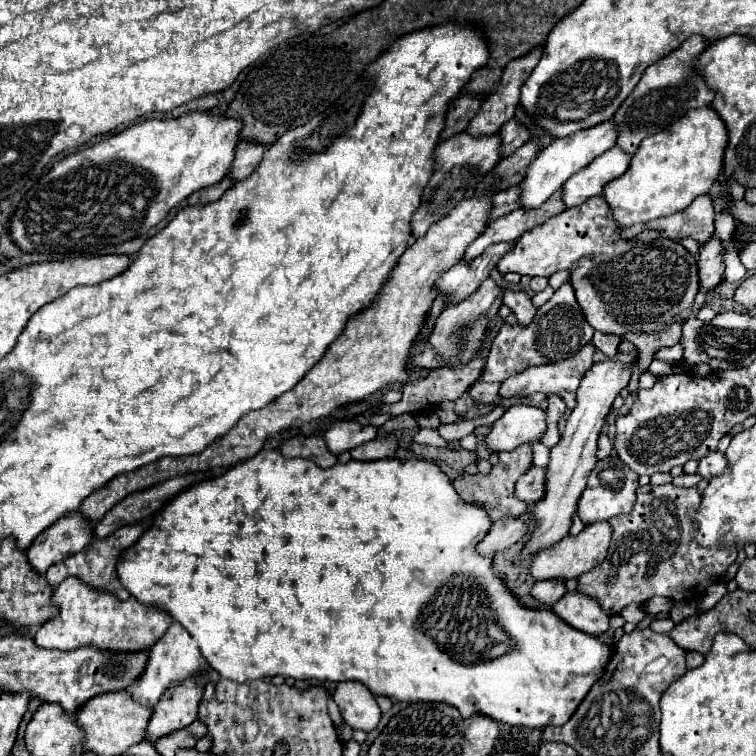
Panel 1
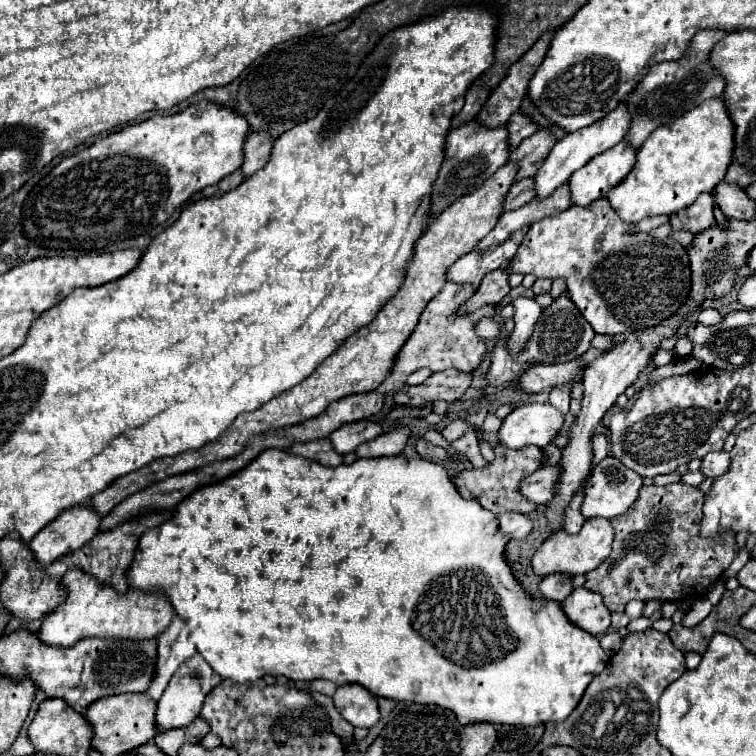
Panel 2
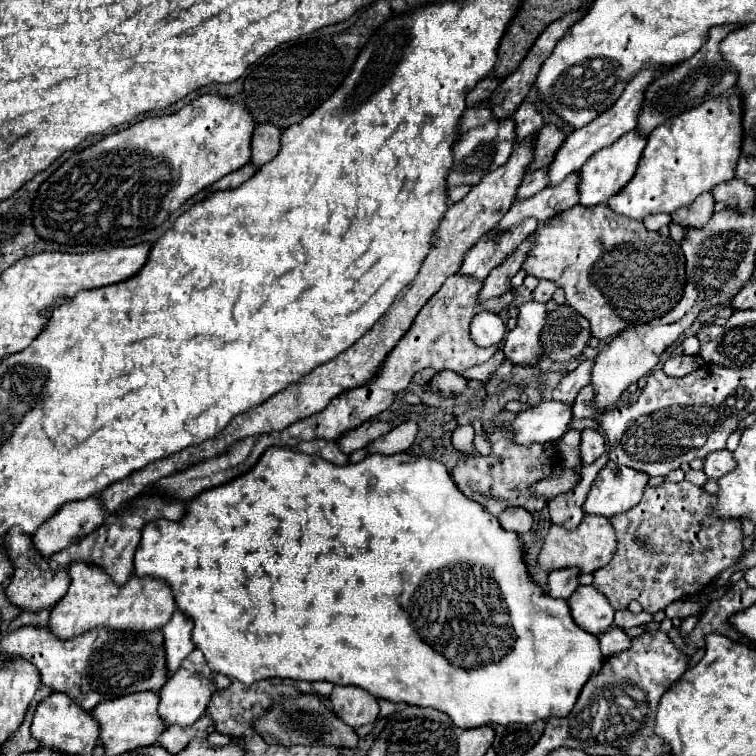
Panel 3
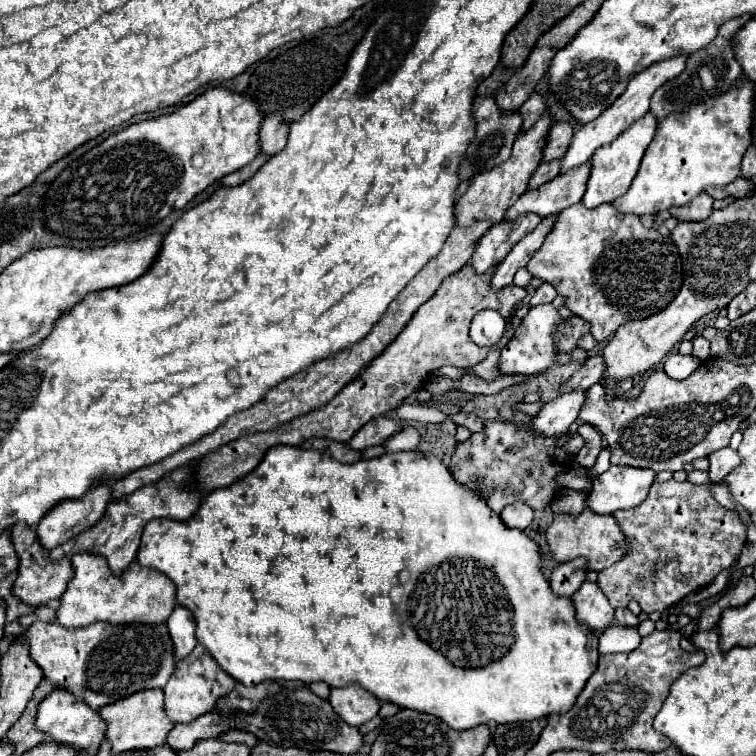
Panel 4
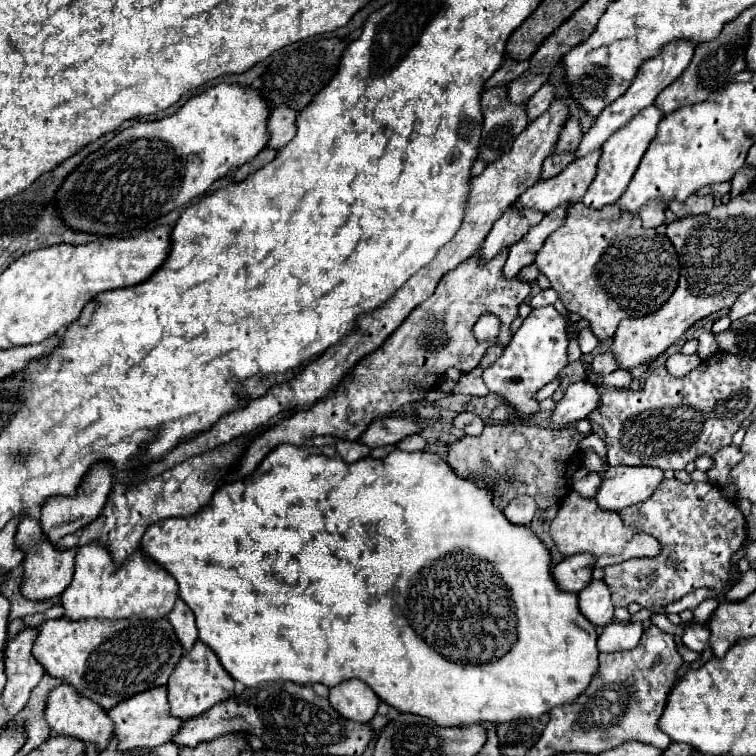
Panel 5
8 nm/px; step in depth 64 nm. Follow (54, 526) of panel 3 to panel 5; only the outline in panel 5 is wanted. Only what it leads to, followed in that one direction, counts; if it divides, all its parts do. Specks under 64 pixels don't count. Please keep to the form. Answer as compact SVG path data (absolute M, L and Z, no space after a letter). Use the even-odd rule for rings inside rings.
M98 464L96 468L92 468L92 472L88 472L88 480L80 484L80 492L76 492L76 496L56 496L56 500L48 500L40 516L40 524L48 540L56 544L62 536L76 532L78 528L84 528L94 518L98 518L110 490L112 490L112 468L104 468L104 464Z

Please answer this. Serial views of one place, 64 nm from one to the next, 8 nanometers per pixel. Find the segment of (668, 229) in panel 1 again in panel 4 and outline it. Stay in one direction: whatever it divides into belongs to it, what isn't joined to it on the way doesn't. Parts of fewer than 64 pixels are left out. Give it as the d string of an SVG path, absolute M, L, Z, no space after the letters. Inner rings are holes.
M700 194L700 196L704 196L704 198L708 198L706 202L704 202L704 198L700 200L692 200L692 202L688 202L686 206L682 206L682 208L676 208L676 218L682 222L682 220L704 220L704 218L708 218L708 214L712 212L712 198L708 196L708 194Z

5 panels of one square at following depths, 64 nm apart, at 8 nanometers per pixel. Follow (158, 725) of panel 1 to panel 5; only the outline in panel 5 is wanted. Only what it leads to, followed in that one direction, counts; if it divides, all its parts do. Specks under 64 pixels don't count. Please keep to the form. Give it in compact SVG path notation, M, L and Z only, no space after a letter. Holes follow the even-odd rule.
M196 640L194 648L190 652L184 652L184 656L180 658L180 664L176 664L176 668L168 680L168 700L170 700L172 714L182 720L200 716L202 712L210 710L214 704L232 698L234 684L236 682L232 680L232 676L228 676L228 672L224 672L224 668L222 668L220 660L216 660L216 654L204 642Z

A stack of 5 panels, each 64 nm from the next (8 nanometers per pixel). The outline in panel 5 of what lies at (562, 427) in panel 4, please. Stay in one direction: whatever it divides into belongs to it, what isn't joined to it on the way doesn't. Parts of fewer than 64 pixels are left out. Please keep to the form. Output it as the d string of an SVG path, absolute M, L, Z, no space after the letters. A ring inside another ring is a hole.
M574 382L568 386L562 400L556 402L554 414L550 418L550 426L572 426L582 418L588 418L600 406L598 388L590 382Z

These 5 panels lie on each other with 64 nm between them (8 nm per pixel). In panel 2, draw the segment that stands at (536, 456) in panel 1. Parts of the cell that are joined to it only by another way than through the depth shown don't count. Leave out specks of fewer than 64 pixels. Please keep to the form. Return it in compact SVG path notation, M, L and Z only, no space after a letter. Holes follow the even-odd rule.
M553 443L542 448L542 454L542 464L544 466L555 466L561 458L561 451Z

